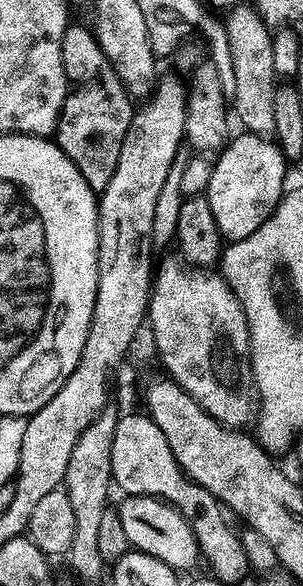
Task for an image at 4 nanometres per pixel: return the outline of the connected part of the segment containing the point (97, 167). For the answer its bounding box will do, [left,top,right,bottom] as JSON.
[55,23,134,194]

